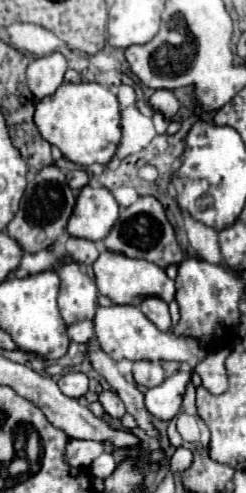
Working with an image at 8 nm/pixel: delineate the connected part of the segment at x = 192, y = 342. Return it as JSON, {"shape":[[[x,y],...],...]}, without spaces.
{"shape":[[[99,306],[97,314],[93,318],[95,324],[95,336],[99,346],[105,354],[109,354],[115,362],[127,358],[131,362],[135,360],[175,360],[175,362],[187,362],[191,368],[195,368],[205,356],[205,348],[195,338],[177,338],[175,334],[167,334],[157,330],[157,326],[147,320],[147,316],[137,306]]]}

